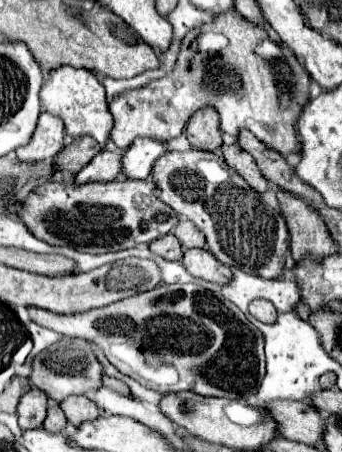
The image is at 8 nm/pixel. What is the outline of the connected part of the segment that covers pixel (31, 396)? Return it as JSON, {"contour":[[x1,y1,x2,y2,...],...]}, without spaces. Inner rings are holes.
{"contour":[[30,389,24,393,24,399,20,399,18,405,18,425,22,431,42,427,46,419,46,395,40,389],[34,415,34,419,30,419]]}

